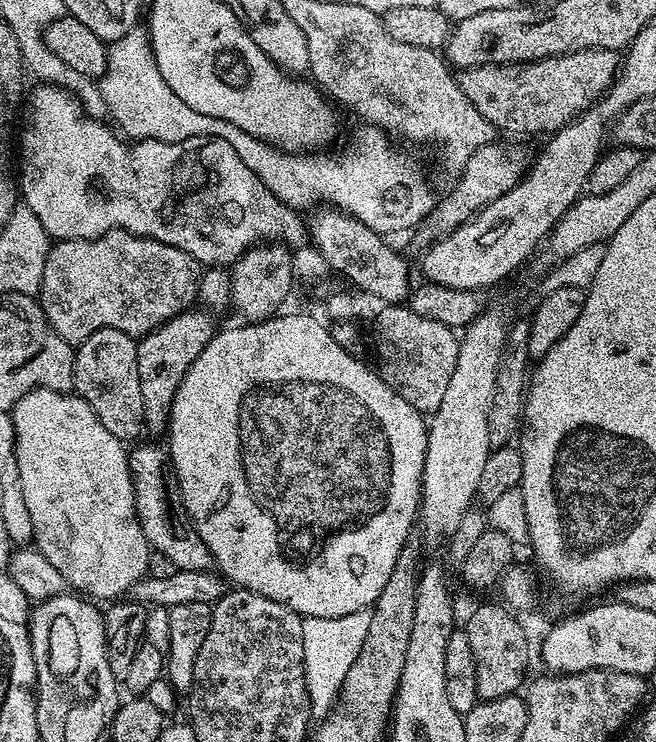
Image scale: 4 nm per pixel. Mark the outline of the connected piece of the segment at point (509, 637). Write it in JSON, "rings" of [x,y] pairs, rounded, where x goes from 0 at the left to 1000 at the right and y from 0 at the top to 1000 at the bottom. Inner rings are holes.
{"rings":[[[767,813],[758,814],[732,814],[713,830],[713,837],[706,837],[704,849],[710,854],[710,860],[716,860],[716,876],[723,880],[723,903],[729,908],[729,939],[732,943],[752,943],[753,941],[765,941],[767,938],[779,938],[791,934],[800,926],[802,915],[799,910],[805,906],[805,857],[799,853],[799,846],[791,841],[788,826],[782,825],[779,819],[770,817]]]}

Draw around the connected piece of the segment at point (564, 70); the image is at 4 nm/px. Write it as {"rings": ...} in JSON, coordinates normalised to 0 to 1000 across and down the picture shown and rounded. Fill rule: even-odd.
{"rings":[[[901,65],[826,78],[806,86],[742,86],[710,92],[700,98],[698,106],[704,127],[716,132],[716,143],[723,143],[723,148],[729,148],[729,154],[735,154],[735,159],[741,159],[741,164],[747,164],[752,173],[764,179],[788,178],[793,183],[817,183],[822,178],[840,181],[852,173],[861,173],[869,163],[902,144],[939,106],[947,85],[948,75],[941,66]]]}

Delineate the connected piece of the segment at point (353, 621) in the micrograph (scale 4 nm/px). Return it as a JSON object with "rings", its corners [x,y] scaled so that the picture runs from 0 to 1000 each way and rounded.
{"rings":[[[553,819],[540,827],[521,827],[521,833],[462,832],[463,838],[463,912],[470,931],[470,947],[477,966],[492,968],[511,950],[521,919],[558,865],[558,849],[564,849],[564,823]]]}

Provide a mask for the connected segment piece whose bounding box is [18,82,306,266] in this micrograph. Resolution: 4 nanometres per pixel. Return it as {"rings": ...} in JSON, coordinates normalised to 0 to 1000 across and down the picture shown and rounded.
{"rings":[[[63,111],[50,124],[47,120],[41,125],[40,144],[34,151],[34,167],[35,162],[37,174],[32,178],[29,174],[27,178],[27,264],[34,275],[44,279],[58,298],[64,299],[66,309],[81,325],[142,323],[168,310],[184,307],[186,311],[206,318],[221,318],[230,323],[247,326],[253,332],[265,332],[271,337],[290,342],[290,348],[300,350],[306,358],[352,358],[360,354],[370,340],[377,340],[380,334],[389,334],[393,329],[431,326],[434,330],[447,332],[445,329],[457,329],[466,323],[466,302],[462,295],[457,298],[459,287],[428,272],[390,239],[387,229],[381,229],[381,224],[375,224],[375,218],[369,218],[369,213],[363,213],[357,197],[351,197],[351,191],[345,191],[338,186],[297,183],[296,186],[284,186],[277,191],[241,191],[239,189],[197,191],[178,182],[157,160],[133,155],[120,135],[105,120],[87,119],[85,115],[72,111]]]}

